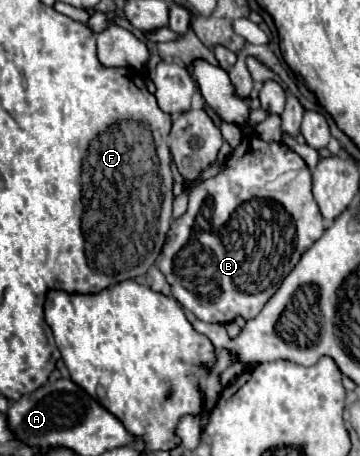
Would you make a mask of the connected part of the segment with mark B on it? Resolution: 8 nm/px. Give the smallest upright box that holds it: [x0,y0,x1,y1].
[157,132,325,324]

